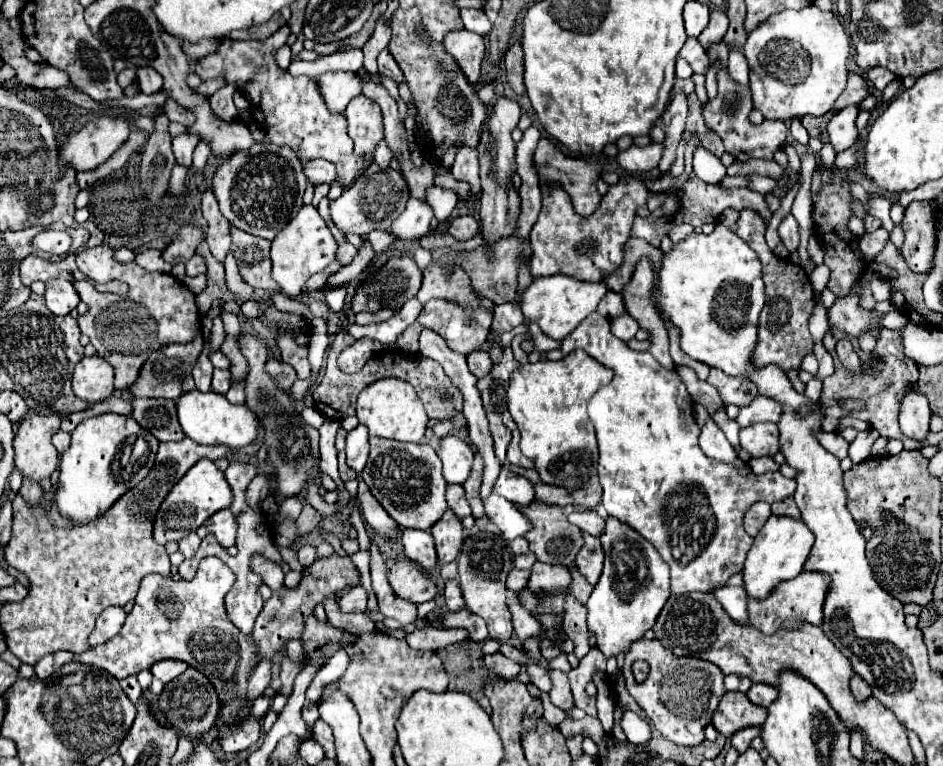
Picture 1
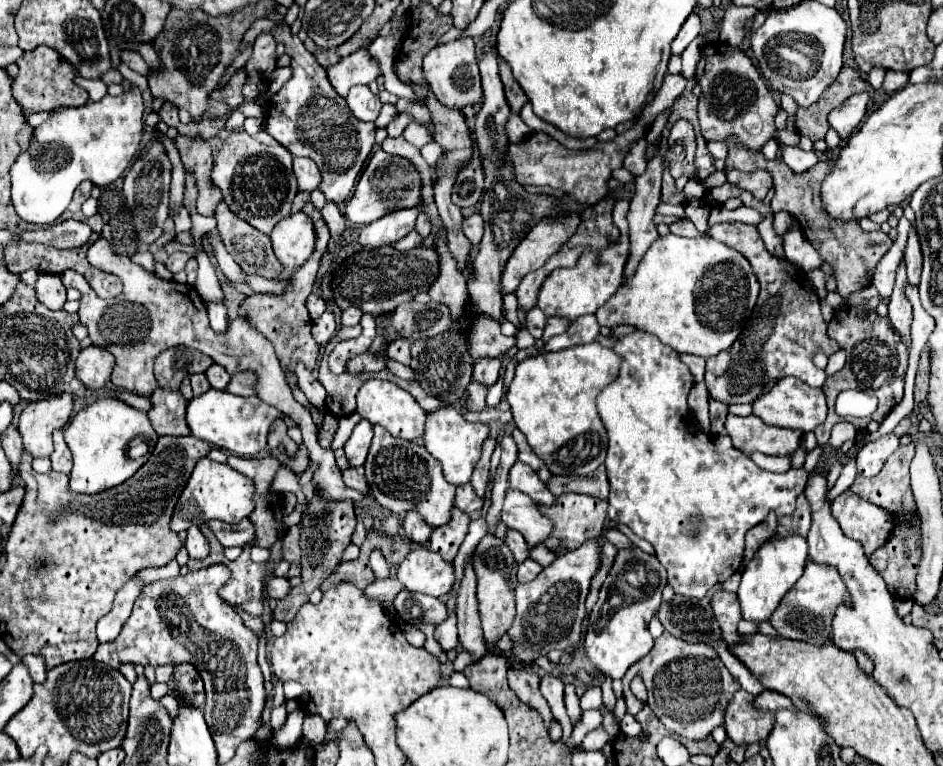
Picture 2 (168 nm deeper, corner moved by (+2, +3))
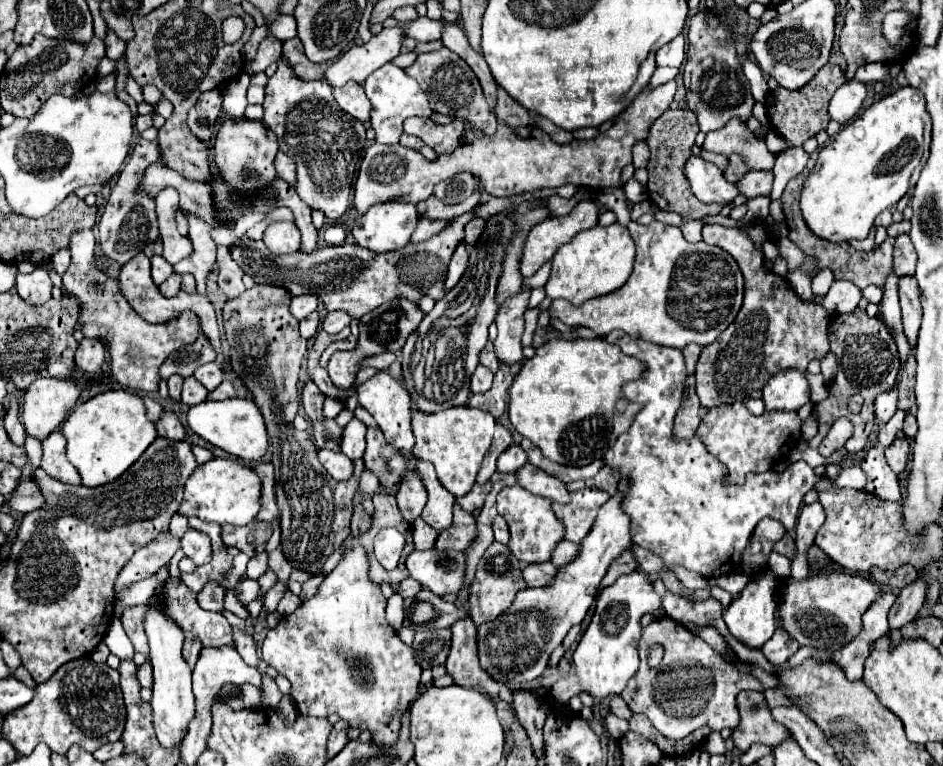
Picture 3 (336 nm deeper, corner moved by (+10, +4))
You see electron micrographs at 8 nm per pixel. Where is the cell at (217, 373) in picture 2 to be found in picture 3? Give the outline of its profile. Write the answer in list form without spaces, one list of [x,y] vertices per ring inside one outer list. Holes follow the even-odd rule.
[[[206,363],[206,365],[202,365],[200,369],[194,371],[194,377],[196,377],[208,391],[212,391],[212,389],[216,389],[216,387],[220,385],[220,381],[224,379],[224,371],[222,371],[222,367],[220,367],[218,363]]]

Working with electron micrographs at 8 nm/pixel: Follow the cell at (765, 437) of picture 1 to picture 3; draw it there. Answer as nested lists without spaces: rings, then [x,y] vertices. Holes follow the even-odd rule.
[[[736,401],[710,409],[696,429],[696,437],[700,437],[706,449],[726,465],[726,483],[744,483],[748,473],[770,471],[784,455],[798,447],[800,425],[802,421],[796,411],[766,411],[764,415],[756,417],[742,401]]]

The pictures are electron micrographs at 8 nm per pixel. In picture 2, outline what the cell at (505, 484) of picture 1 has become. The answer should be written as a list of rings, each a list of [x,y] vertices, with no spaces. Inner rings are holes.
[[[516,462],[516,464],[510,468],[508,486],[514,488],[514,490],[524,492],[524,494],[530,496],[532,500],[536,500],[536,504],[550,506],[550,504],[554,504],[554,500],[556,500],[556,496],[550,494],[550,490],[548,490],[546,484],[536,476],[536,472],[534,472],[528,464],[522,464],[522,462]]]

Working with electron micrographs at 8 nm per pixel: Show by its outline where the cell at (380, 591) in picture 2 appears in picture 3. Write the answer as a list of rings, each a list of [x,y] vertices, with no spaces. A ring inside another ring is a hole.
[[[408,577],[408,579],[404,579],[402,583],[400,583],[400,595],[406,599],[406,597],[416,597],[420,591],[422,591],[424,587],[420,585],[420,583],[416,583],[416,579],[412,579],[412,577]]]

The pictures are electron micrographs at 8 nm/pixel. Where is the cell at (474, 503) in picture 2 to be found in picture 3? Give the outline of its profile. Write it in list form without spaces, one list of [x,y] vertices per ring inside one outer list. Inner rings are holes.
[[[488,481],[488,483],[484,483],[484,485],[474,485],[468,495],[464,495],[464,497],[460,497],[460,499],[456,499],[456,501],[462,505],[464,511],[474,513],[476,509],[480,509],[480,507],[484,505],[484,499],[486,499],[486,495],[488,495],[490,489],[492,489],[492,481]]]

